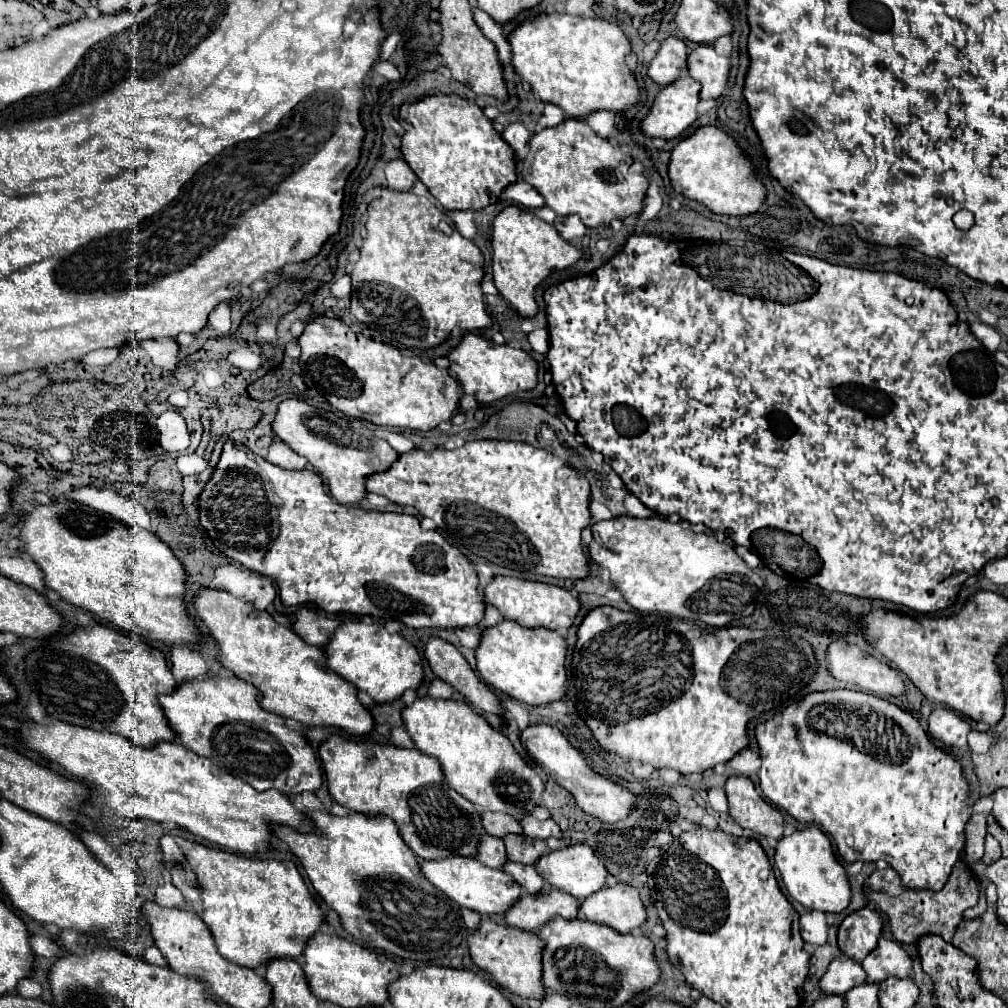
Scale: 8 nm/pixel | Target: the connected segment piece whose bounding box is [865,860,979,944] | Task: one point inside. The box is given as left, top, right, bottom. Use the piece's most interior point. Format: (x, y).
(912, 913)

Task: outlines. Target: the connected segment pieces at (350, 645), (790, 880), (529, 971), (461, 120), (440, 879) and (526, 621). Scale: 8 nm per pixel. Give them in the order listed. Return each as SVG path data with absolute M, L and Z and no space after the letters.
M381 622L341 624L325 646L325 656L333 672L355 684L359 690L365 690L377 704L401 698L405 690L419 688L425 678L419 650L401 634L389 634Z
M817 826L797 830L791 836L781 838L775 850L775 864L781 872L781 880L789 896L797 900L803 908L839 914L849 906L851 884L849 884L847 872L843 864L837 860L831 840Z
M483 920L481 928L467 938L473 962L483 968L501 988L521 998L545 998L545 986L541 982L541 954L545 950L545 940L533 932L501 926L495 920Z
M433 94L425 96L419 102L405 104L401 108L401 124L407 130L403 136L403 156L419 180L429 188L429 192L447 208L447 210L481 210L489 204L495 204L501 192L517 182L515 172L515 154L513 148L501 138L493 128L493 122L483 114L483 110L469 100L463 100L455 94Z
M449 856L445 860L433 860L433 862L423 860L421 872L435 888L439 888L443 894L447 894L459 906L469 908L473 912L487 914L487 916L503 916L509 910L509 906L513 906L517 902L517 898L521 898L521 894L523 894L523 888L509 874L505 874L503 870L487 868L485 864L481 864L475 858Z
M497 576L485 588L485 602L495 606L505 618L517 620L517 624L525 628L547 628L547 630L571 628L581 608L579 598L571 596L571 592L559 586L551 586L543 582L529 582L529 580L519 580L519 578L505 578L505 576Z

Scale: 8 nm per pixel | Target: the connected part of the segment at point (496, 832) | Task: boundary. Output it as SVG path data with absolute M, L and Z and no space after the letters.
M485 812L483 814L483 828L487 834L505 838L507 834L523 834L521 824L509 816L509 814L499 814L499 812Z

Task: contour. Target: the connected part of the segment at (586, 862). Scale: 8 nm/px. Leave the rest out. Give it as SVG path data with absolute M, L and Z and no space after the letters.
M575 844L575 846L567 846L567 848L561 848L561 850L549 852L545 858L541 858L537 862L537 870L543 874L543 878L549 886L563 890L563 892L567 892L567 894L571 894L579 900L585 900L593 892L605 888L607 876L609 876L603 860L587 844Z

